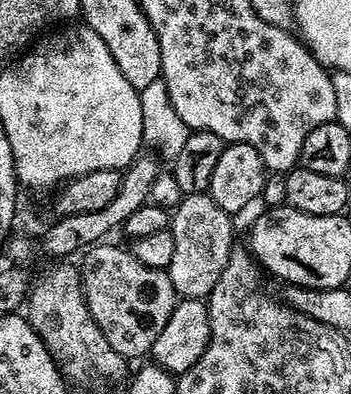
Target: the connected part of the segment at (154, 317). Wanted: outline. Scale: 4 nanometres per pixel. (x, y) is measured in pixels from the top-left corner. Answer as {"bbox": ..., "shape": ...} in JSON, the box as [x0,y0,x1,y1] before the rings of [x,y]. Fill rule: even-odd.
{"bbox":[81,245,180,360],"shape":[[[106,245],[91,246],[81,255],[82,291],[92,320],[96,320],[100,332],[104,332],[104,340],[112,344],[121,358],[133,360],[141,354],[149,355],[156,336],[160,336],[164,324],[168,324],[168,316],[172,316],[172,308],[180,299],[166,270],[140,264],[129,249]]]}

